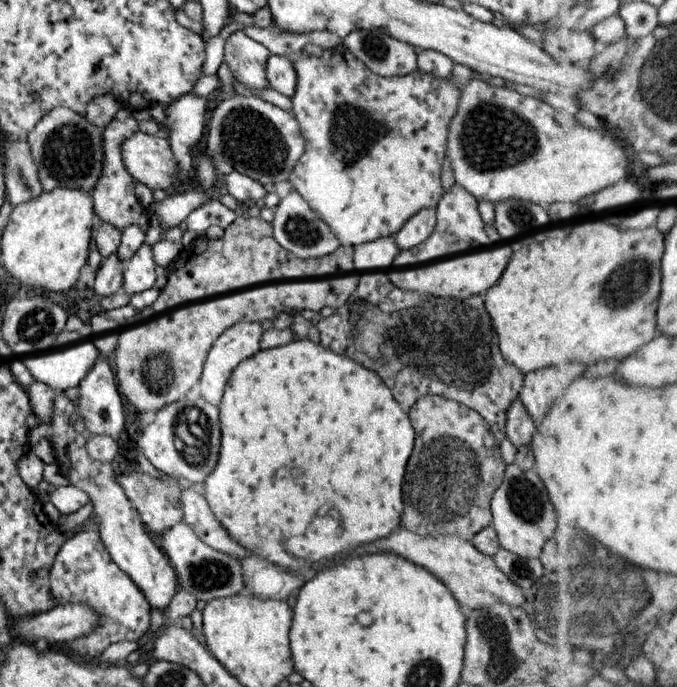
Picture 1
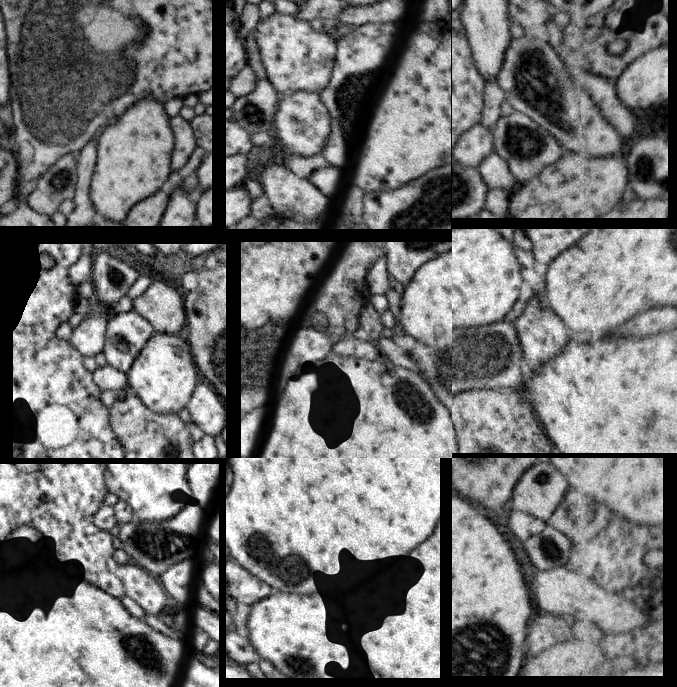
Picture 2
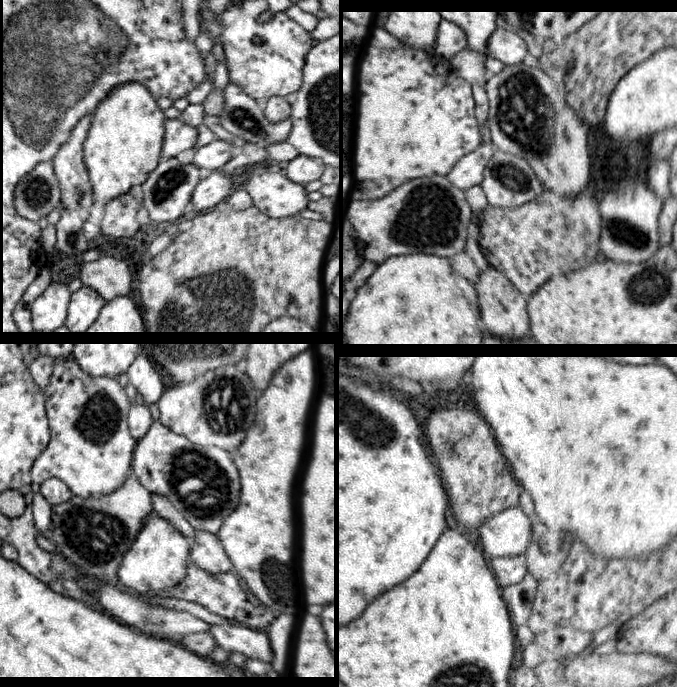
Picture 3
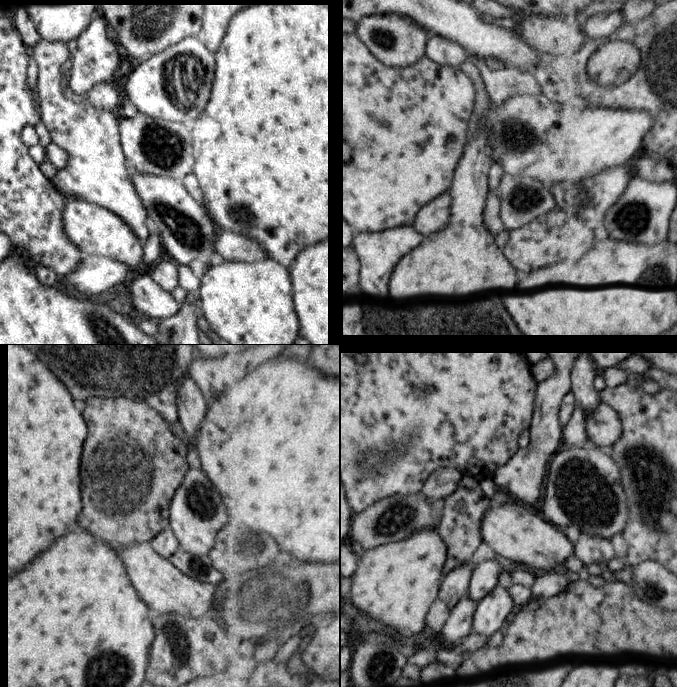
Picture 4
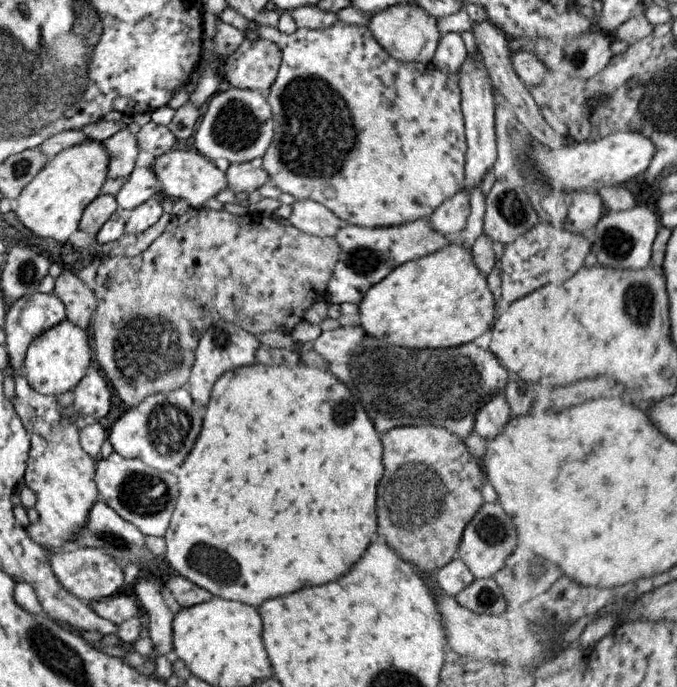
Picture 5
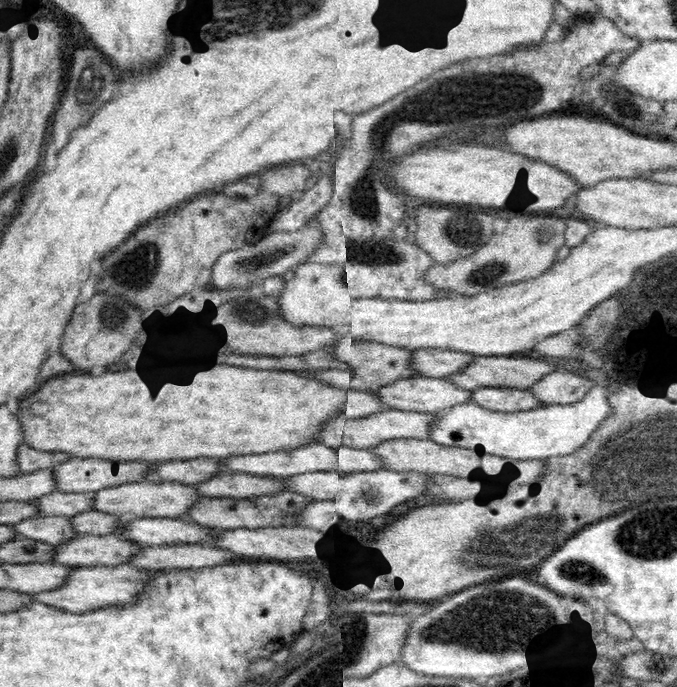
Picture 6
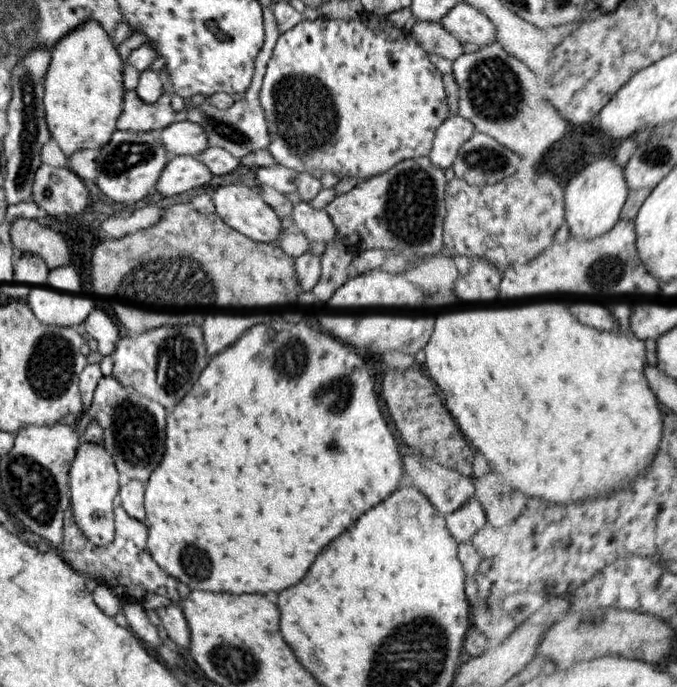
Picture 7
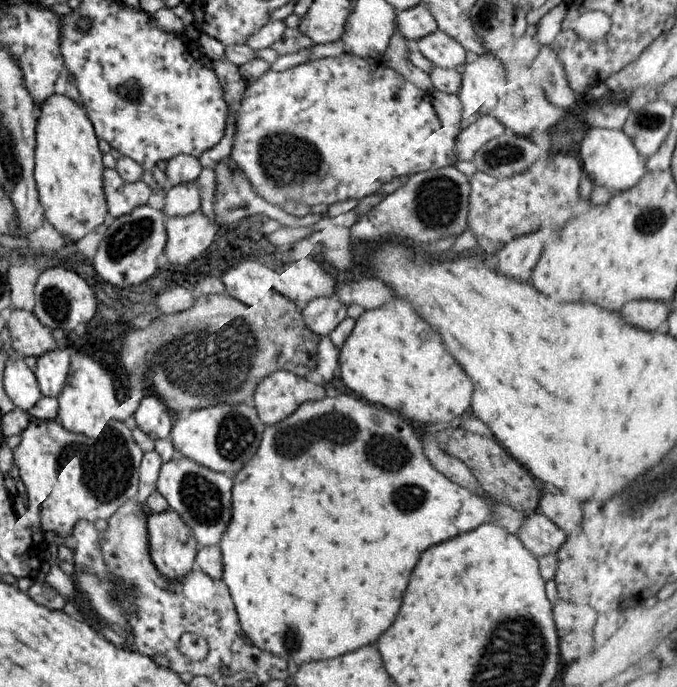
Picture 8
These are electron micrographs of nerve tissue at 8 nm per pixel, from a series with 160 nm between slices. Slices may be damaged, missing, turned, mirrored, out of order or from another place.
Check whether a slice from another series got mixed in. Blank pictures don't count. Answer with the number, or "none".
6

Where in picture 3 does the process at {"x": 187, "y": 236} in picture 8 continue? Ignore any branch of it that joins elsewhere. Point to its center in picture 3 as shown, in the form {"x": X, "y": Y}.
{"x": 212, "y": 191}

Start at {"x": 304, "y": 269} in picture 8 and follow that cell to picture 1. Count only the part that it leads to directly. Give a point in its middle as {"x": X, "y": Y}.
{"x": 149, "y": 160}

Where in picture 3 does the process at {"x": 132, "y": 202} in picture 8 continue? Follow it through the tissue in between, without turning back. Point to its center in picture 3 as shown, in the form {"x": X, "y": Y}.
{"x": 179, "y": 138}

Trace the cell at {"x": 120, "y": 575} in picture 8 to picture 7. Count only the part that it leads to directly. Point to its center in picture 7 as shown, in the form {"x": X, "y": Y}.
{"x": 125, "y": 567}

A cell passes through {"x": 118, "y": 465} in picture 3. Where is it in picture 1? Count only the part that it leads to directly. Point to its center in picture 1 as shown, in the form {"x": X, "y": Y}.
{"x": 119, "y": 527}

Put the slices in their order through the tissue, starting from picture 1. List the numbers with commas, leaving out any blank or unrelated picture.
1, 4, 5, 2, 3, 7, 8

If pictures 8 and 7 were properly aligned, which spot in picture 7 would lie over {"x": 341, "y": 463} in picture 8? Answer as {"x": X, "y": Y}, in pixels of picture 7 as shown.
{"x": 280, "y": 410}

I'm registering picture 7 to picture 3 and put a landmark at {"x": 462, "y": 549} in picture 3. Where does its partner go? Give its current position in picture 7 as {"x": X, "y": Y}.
{"x": 405, "y": 507}

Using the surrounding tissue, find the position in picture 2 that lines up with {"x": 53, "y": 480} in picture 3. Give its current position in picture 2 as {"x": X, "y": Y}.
{"x": 114, "y": 498}

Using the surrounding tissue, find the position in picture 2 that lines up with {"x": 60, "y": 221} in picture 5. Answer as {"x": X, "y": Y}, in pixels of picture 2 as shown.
{"x": 111, "y": 217}

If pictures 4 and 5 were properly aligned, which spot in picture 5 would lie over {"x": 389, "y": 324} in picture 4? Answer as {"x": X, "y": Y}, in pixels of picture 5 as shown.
{"x": 362, "y": 361}

